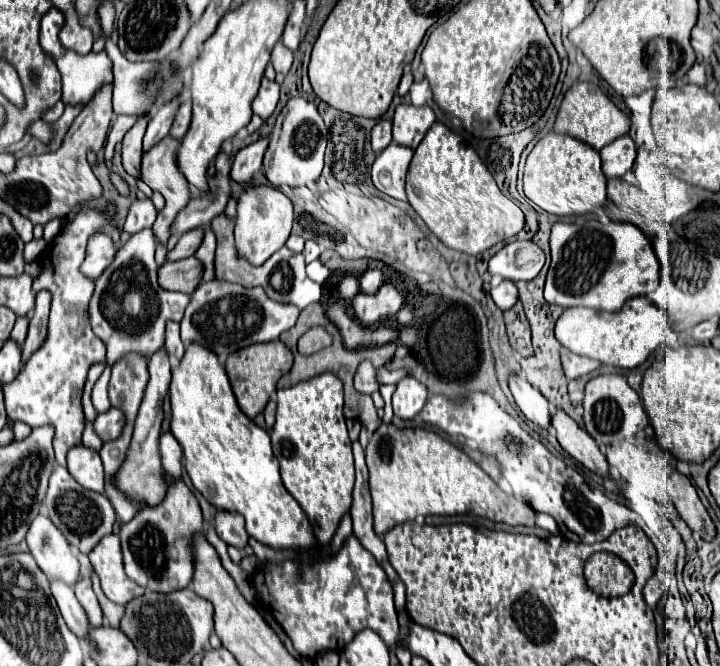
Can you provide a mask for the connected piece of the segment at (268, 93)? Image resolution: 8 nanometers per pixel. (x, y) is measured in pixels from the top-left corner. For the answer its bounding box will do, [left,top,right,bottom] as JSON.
[253,78,279,120]

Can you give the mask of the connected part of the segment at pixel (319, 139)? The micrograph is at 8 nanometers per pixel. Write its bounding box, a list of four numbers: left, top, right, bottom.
[263,98,327,186]

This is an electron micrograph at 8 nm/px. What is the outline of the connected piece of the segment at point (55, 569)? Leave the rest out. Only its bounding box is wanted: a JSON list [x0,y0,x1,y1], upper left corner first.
[27,514,79,586]

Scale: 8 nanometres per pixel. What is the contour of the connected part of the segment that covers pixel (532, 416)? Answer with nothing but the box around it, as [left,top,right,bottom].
[509,374,551,430]

